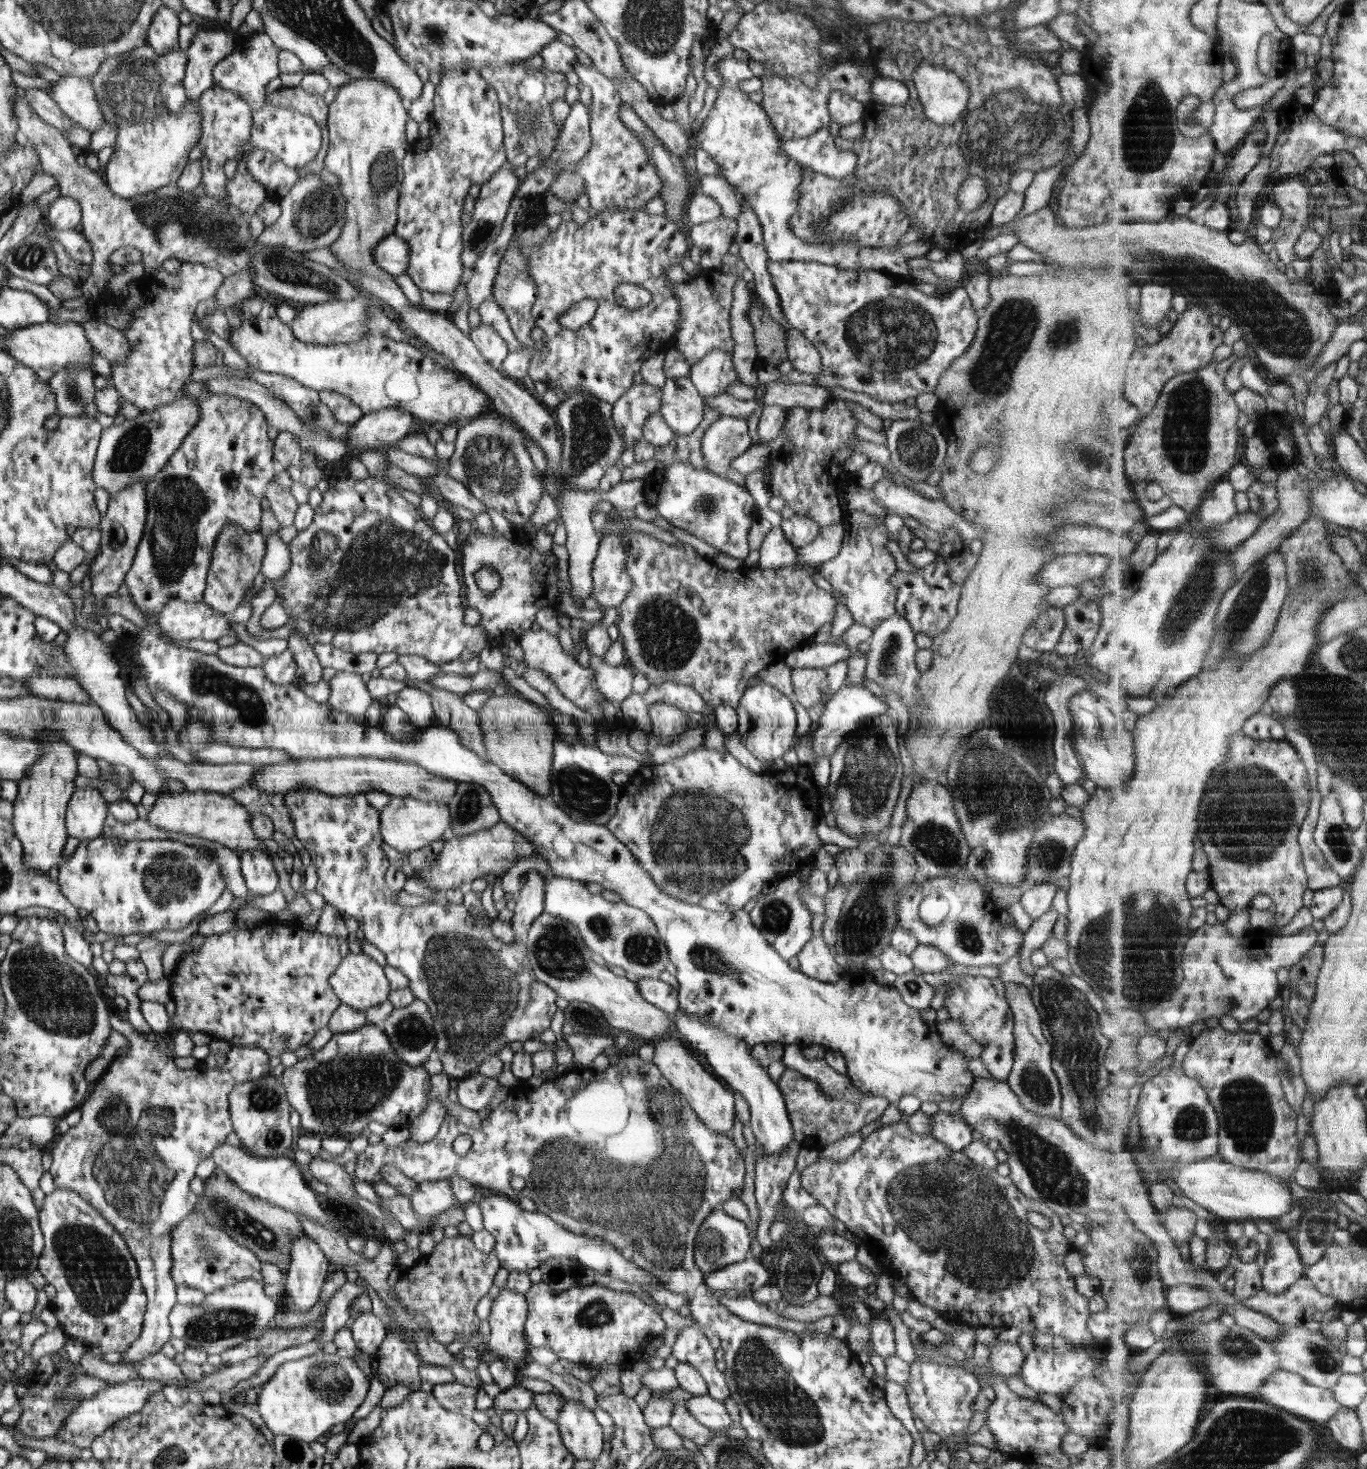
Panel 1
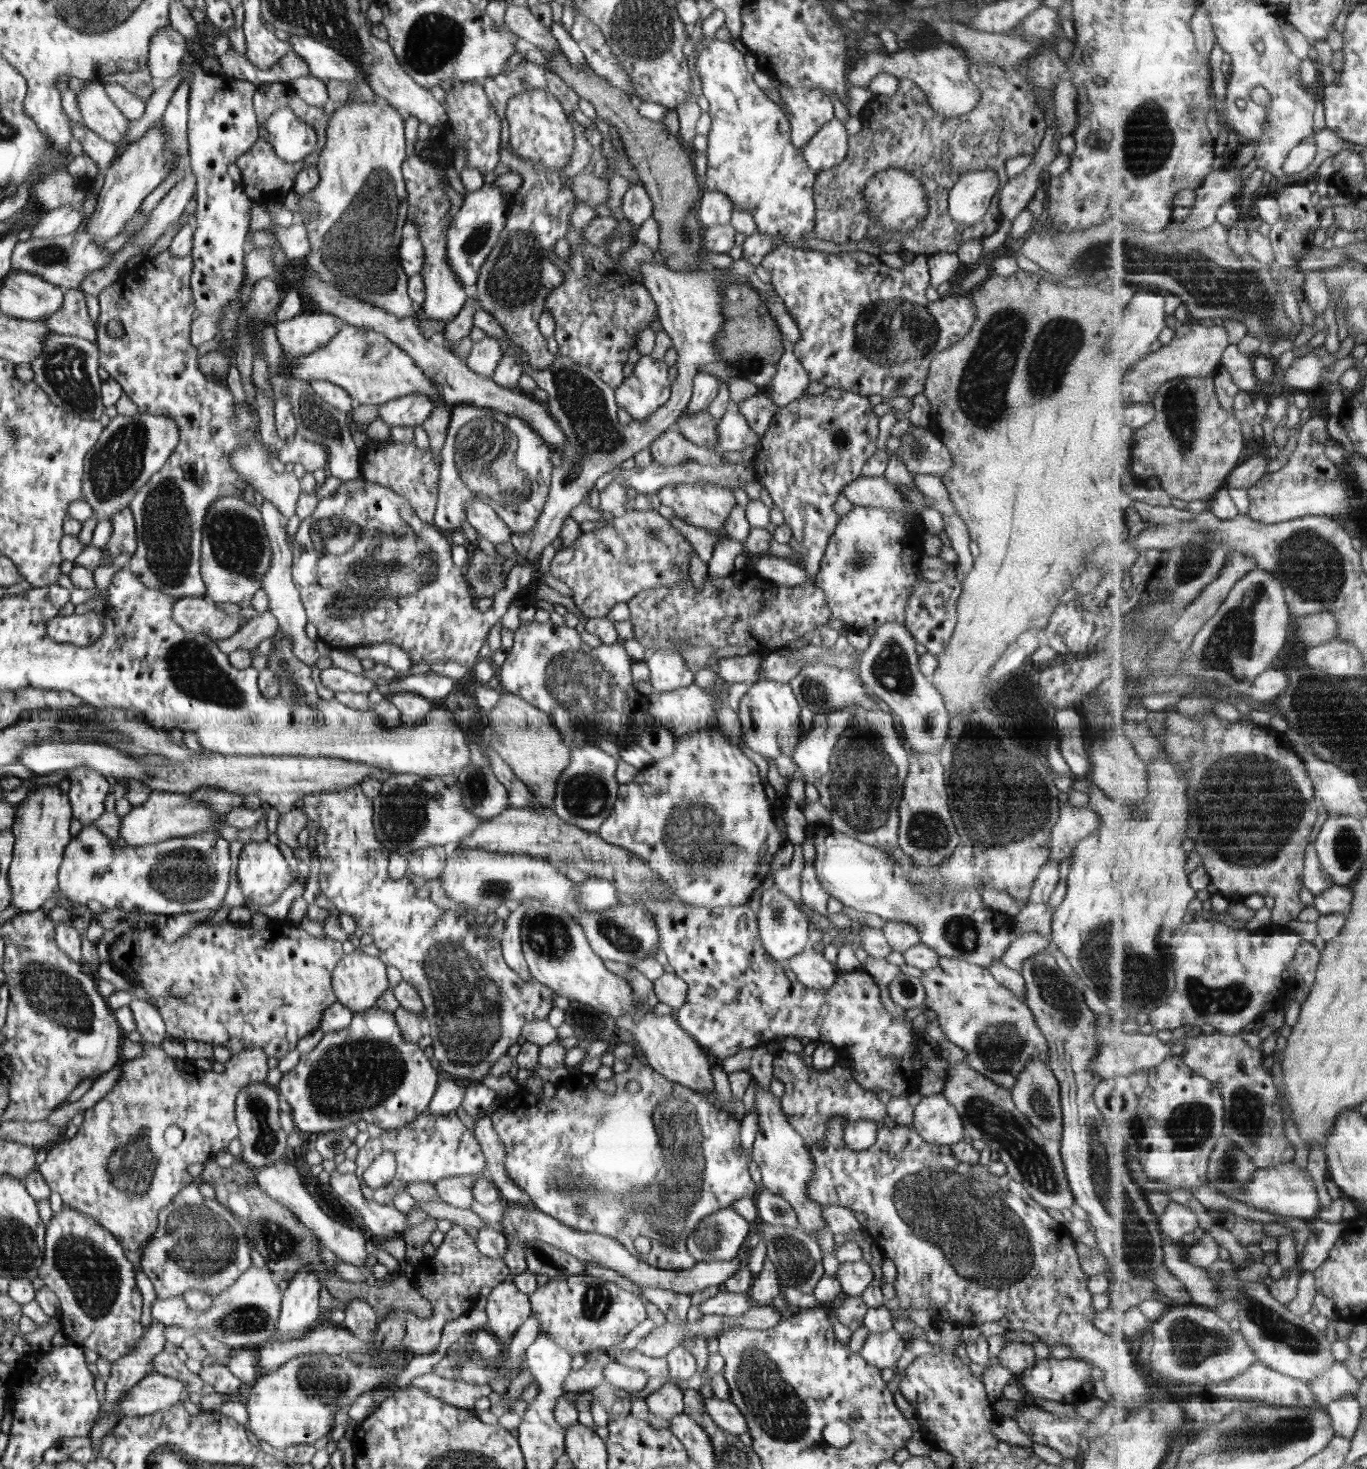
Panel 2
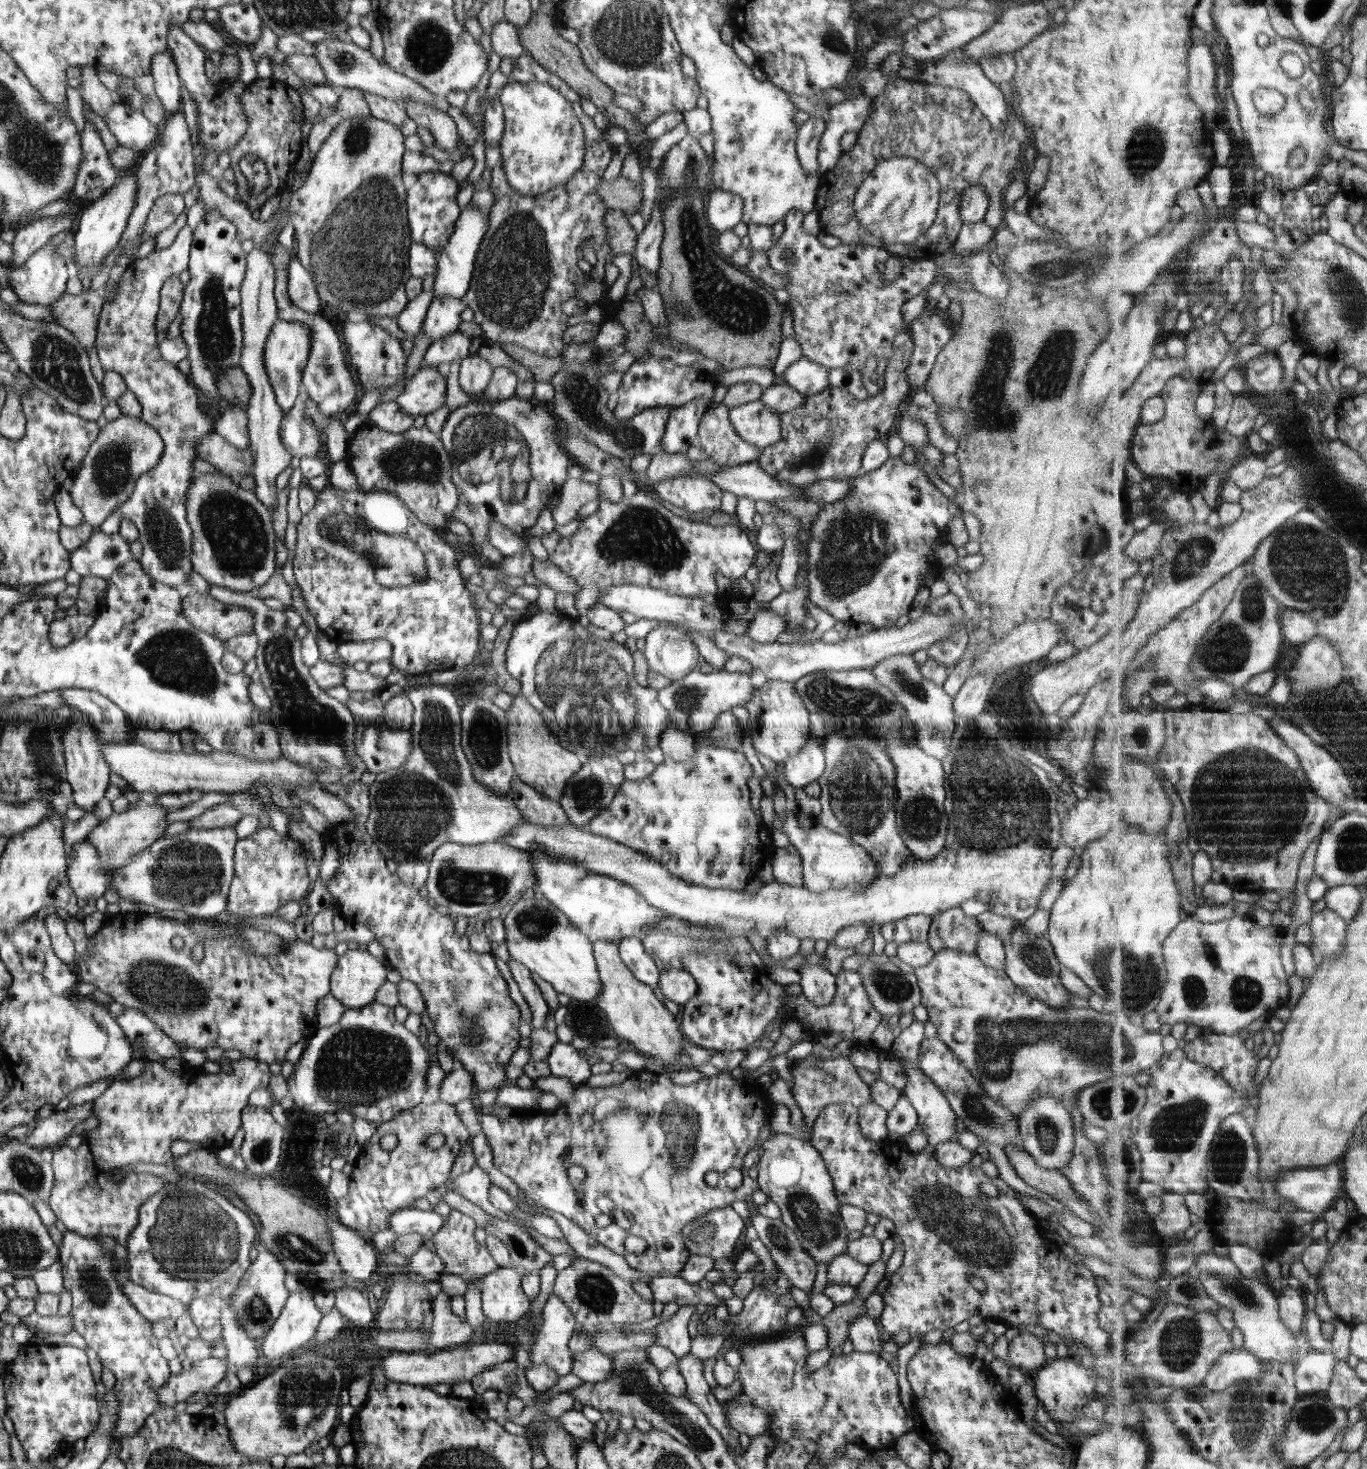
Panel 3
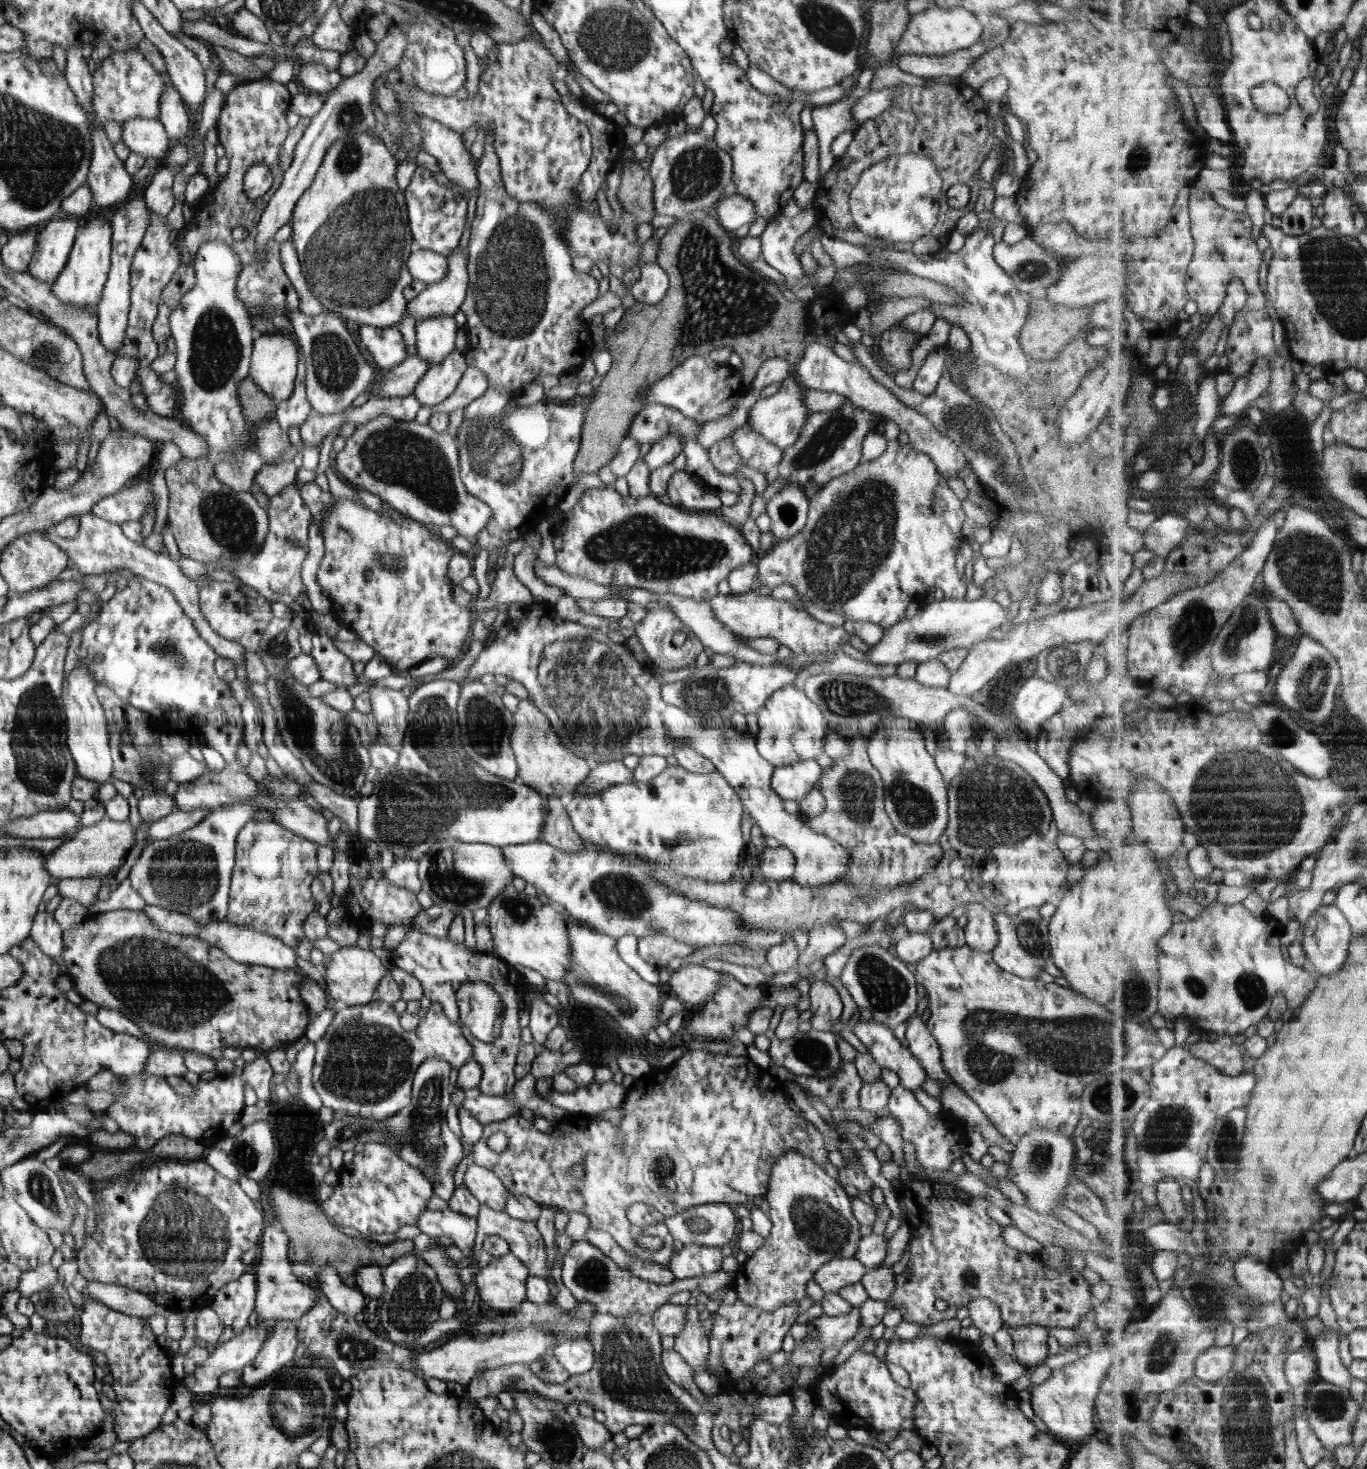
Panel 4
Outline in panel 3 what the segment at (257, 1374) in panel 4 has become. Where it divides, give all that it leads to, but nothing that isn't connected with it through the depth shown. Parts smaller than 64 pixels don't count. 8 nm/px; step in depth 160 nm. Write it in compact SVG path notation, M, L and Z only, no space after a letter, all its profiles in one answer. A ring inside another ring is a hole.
M306 1289L290 1293L280 1316L262 1339L262 1360L271 1363L290 1357L290 1353L314 1338L323 1317L315 1305L315 1293Z

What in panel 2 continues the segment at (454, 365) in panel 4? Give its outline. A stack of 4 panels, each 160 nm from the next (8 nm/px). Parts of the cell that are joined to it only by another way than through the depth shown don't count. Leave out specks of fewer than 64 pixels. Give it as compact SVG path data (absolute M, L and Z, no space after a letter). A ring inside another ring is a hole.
M410 394L396 398L380 406L379 416L390 428L404 426L415 429L422 425L432 414L434 402L426 394Z

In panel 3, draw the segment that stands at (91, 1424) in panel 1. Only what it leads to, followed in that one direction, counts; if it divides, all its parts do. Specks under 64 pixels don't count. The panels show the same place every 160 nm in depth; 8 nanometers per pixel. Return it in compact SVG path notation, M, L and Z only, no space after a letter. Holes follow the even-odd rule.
M210 1357L206 1360L200 1360L198 1366L190 1368L188 1372L170 1377L170 1381L166 1381L164 1387L156 1391L158 1403L161 1408L174 1409L177 1403L186 1402L190 1396L197 1392L212 1394L214 1386L224 1379L226 1372L228 1372L226 1359L217 1360Z

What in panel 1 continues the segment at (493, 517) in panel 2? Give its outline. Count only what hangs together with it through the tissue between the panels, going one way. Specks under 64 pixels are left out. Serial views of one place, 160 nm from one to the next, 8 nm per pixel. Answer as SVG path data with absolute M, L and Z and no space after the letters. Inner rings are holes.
M439 473L431 479L440 490L440 494L456 506L462 506L462 508L470 510L475 516L487 512L487 506L474 498L474 495L470 494L470 491L461 482L446 476L445 473Z

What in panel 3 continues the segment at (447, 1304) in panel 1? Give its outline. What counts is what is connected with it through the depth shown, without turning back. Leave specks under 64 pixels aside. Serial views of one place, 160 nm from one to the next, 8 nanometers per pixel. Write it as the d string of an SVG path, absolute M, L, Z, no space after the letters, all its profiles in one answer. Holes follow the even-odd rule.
M452 1209L445 1225L431 1238L434 1243L435 1252L444 1263L442 1273L461 1276L466 1284L482 1280L486 1274L490 1274L490 1272L500 1267L486 1246L476 1241L474 1230L476 1230L476 1223L473 1218L470 1218L470 1216L462 1211Z

